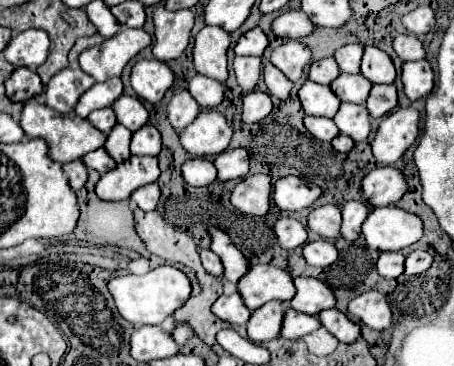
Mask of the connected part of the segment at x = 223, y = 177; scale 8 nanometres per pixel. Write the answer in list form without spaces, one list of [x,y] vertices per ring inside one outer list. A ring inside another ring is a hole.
[[[232,149],[224,151],[214,159],[218,169],[220,181],[232,181],[248,175],[248,151],[246,149]]]

